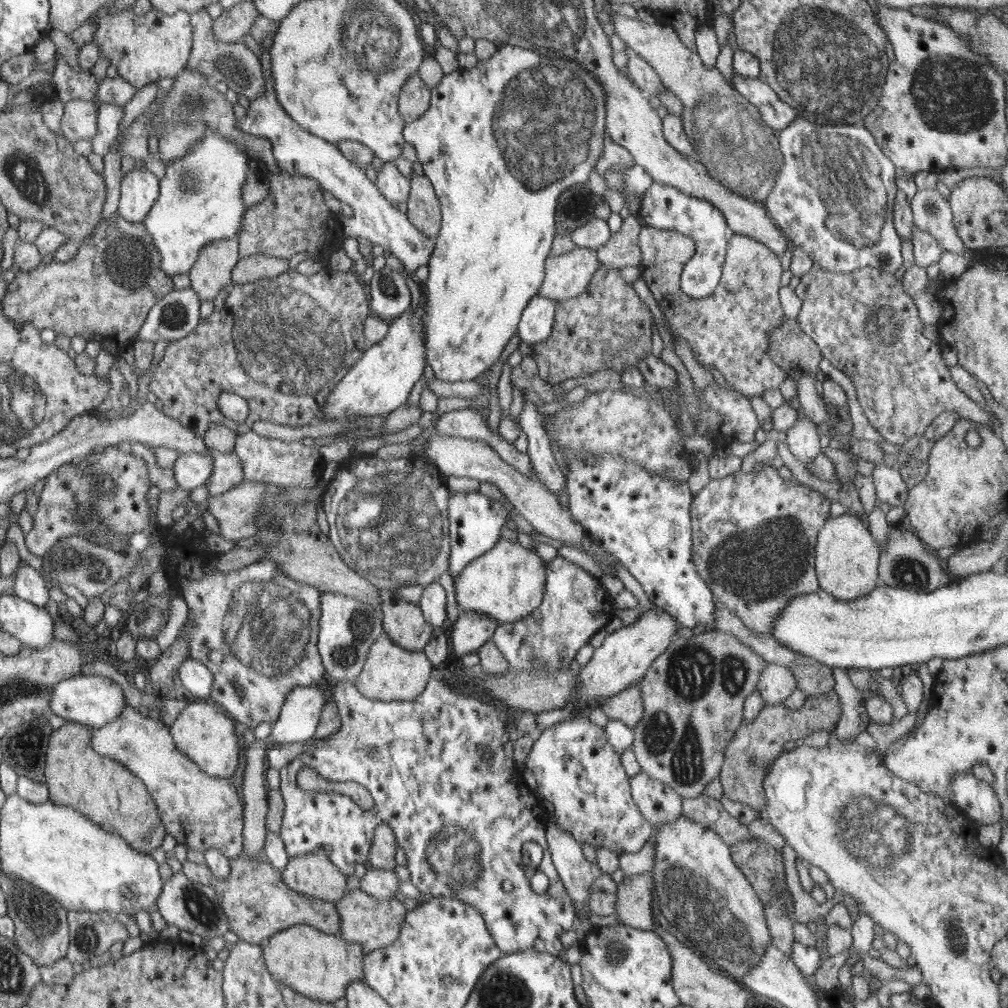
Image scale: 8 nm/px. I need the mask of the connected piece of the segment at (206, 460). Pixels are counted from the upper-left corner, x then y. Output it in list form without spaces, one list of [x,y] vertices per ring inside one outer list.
[[[180,454],[174,463],[174,478],[178,487],[192,491],[206,484],[206,481],[213,475],[213,468],[212,455]]]

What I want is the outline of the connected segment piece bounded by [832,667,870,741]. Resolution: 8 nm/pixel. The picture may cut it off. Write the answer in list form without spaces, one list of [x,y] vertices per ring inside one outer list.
[[[843,668],[832,669],[835,684],[833,690],[840,701],[840,718],[835,727],[839,740],[852,740],[869,725],[869,715],[865,708],[865,698],[850,680]]]

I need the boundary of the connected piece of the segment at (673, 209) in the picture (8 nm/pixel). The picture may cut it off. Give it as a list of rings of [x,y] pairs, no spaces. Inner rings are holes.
[[[654,181],[642,195],[638,217],[646,227],[675,230],[685,233],[696,244],[696,252],[690,264],[681,273],[681,290],[692,298],[704,299],[713,295],[722,276],[722,264],[726,256],[726,244],[733,238],[731,229],[721,209],[701,197],[690,196],[674,185],[663,185]]]

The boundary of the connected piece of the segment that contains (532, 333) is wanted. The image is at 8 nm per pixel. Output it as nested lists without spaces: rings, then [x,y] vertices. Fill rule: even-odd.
[[[534,296],[521,316],[521,324],[518,324],[521,341],[534,346],[548,340],[553,335],[555,307],[556,302],[550,298]]]

